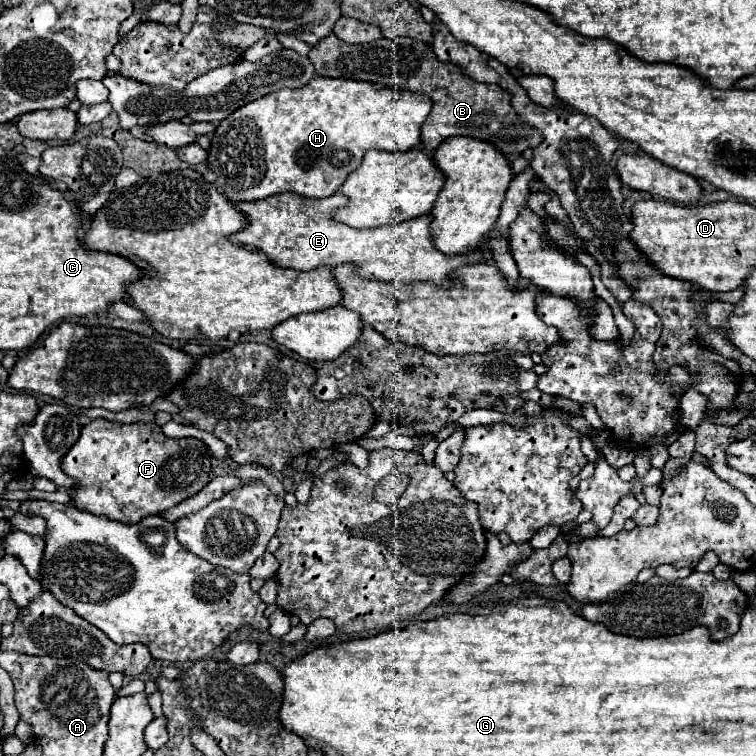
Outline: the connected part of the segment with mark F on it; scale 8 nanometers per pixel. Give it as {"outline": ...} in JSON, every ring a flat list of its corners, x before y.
{"outline":[[96,418,82,428,80,438,62,458,62,470,68,476,78,476,78,486,72,490,72,506,80,512,108,516,110,520,140,522,146,516,162,514,172,506,198,494,212,478,212,464,208,458,208,446,196,438,168,438,154,422,120,424,104,418]]}

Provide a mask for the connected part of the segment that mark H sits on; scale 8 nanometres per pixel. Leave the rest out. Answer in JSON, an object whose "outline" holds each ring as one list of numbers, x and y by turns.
{"outline":[[316,76,306,86,278,90,244,104,222,120,214,130,206,166,230,202,254,202,280,192,296,192,306,198,326,198,338,192,340,184,356,170,366,150,406,152,420,140,420,124,428,116,432,100,422,92,396,90,360,80,336,80]]}

